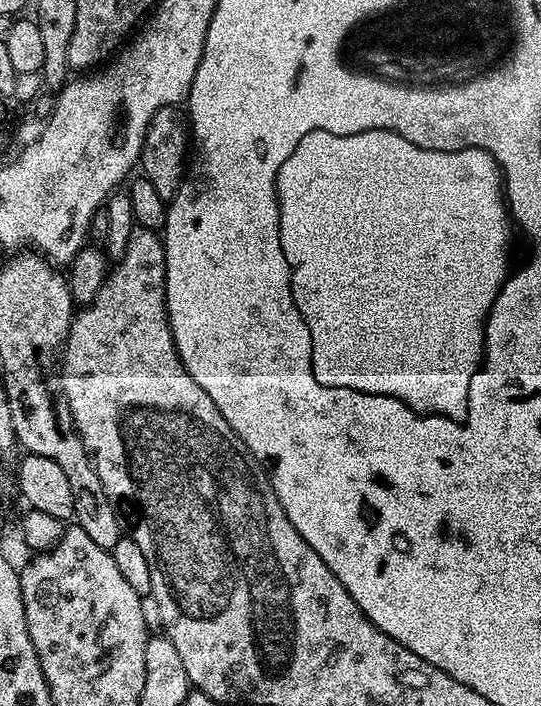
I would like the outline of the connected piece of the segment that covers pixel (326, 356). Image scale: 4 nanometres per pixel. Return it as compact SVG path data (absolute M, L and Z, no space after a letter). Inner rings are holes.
M365 127L363 132L327 132L319 128L310 134L306 134L294 146L294 154L282 162L276 179L276 201L280 207L280 241L282 242L282 254L286 254L286 262L292 271L292 297L298 306L298 314L306 322L310 330L310 342L312 343L312 373L314 378L322 386L334 386L346 390L358 390L366 394L382 394L393 396L402 402L406 402L413 410L421 414L433 416L445 416L451 420L463 421L468 414L468 391L470 390L470 378L474 378L476 369L480 367L480 361L484 358L484 321L488 319L488 312L492 309L494 298L498 290L504 285L510 275L508 268L508 247L512 244L512 232L514 225L510 219L506 197L504 195L504 182L500 175L500 166L496 163L491 152L481 148L455 148L452 152L441 152L438 148L419 148L414 142L406 142L393 129Z

